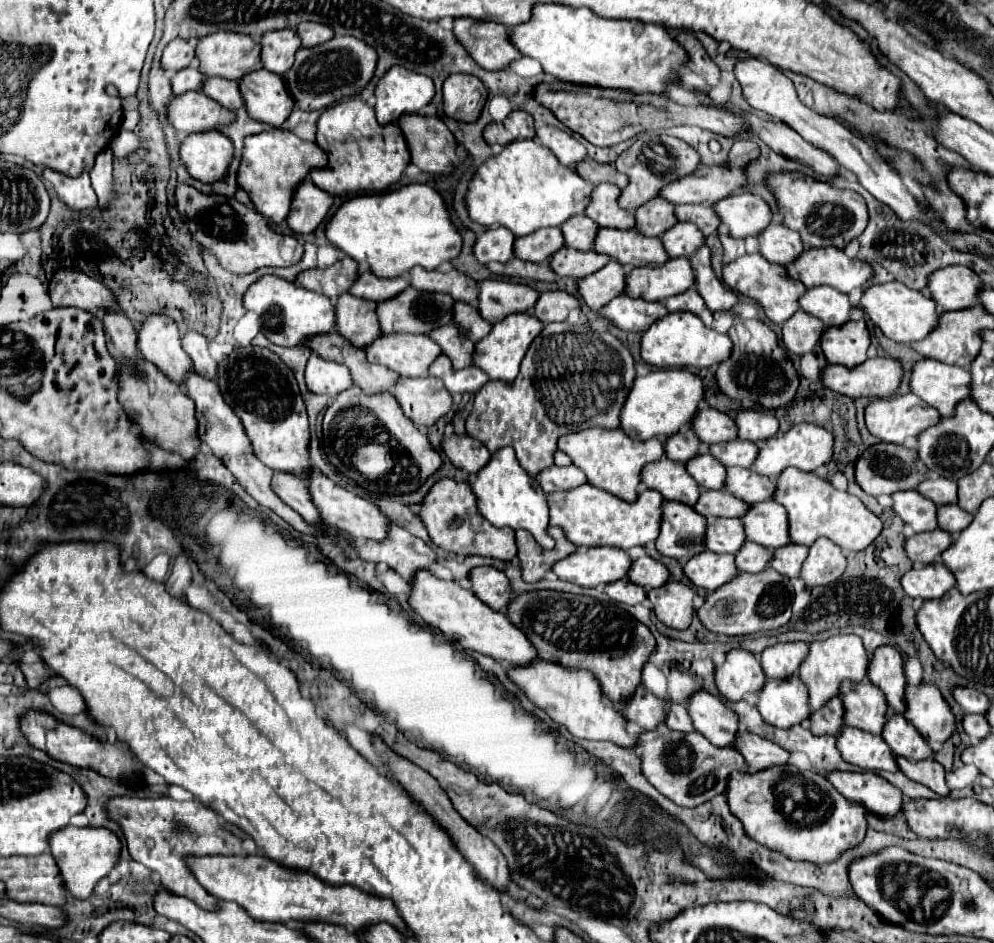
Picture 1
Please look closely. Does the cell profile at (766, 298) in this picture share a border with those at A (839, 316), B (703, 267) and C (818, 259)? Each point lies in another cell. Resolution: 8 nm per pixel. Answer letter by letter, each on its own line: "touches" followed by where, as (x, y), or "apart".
A: touches (799, 298)
B: touches (730, 289)
C: touches (794, 278)

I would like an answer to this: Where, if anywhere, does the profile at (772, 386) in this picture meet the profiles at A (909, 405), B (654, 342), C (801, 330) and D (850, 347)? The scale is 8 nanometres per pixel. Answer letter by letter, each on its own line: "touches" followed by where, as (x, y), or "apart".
A: apart
B: touches (731, 348)
C: touches (784, 349)
D: apart

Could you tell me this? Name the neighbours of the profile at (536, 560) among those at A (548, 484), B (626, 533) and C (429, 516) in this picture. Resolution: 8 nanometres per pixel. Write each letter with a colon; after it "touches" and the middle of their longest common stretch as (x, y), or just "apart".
A: apart
B: touches (564, 535)
C: touches (515, 545)

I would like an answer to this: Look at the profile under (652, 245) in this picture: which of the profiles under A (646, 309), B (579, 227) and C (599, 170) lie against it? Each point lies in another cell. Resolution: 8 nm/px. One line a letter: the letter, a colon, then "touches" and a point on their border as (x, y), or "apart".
A: apart
B: touches (594, 237)
C: apart

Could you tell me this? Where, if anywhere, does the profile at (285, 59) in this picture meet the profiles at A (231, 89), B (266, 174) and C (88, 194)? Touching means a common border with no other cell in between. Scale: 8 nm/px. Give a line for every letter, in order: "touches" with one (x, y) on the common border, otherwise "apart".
A: apart
B: apart
C: apart

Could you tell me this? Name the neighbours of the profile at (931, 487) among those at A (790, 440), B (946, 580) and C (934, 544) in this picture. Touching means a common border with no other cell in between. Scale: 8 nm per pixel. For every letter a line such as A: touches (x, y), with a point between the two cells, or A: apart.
A: apart
B: apart
C: apart

